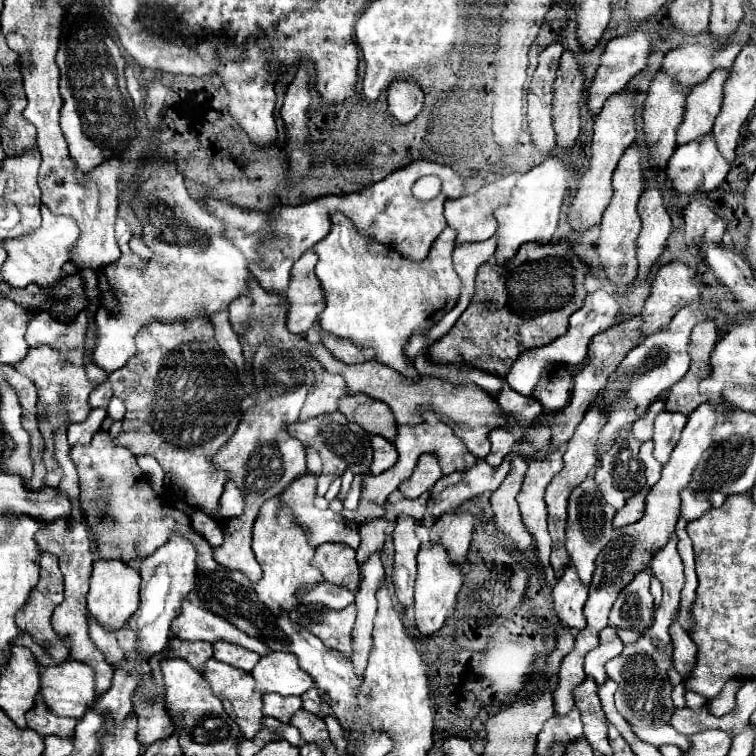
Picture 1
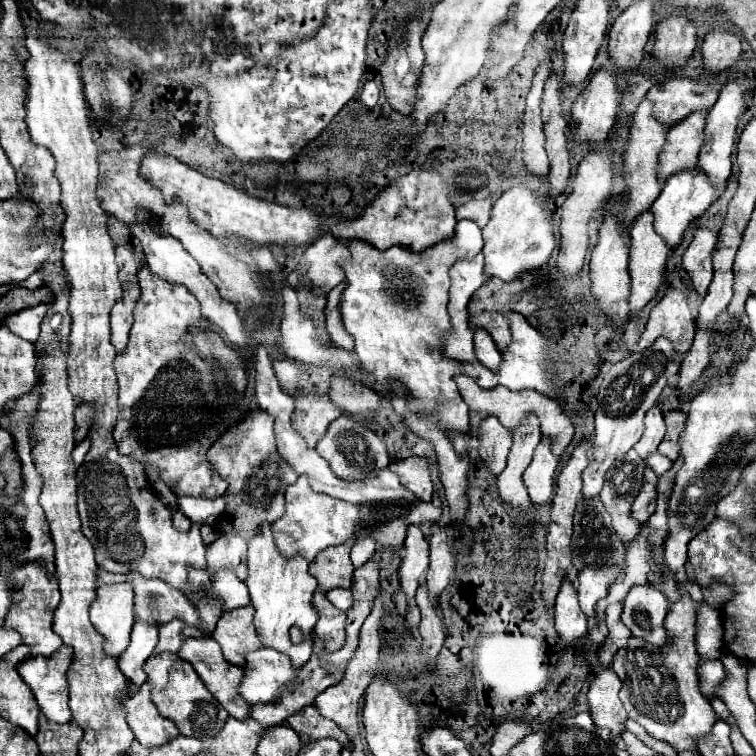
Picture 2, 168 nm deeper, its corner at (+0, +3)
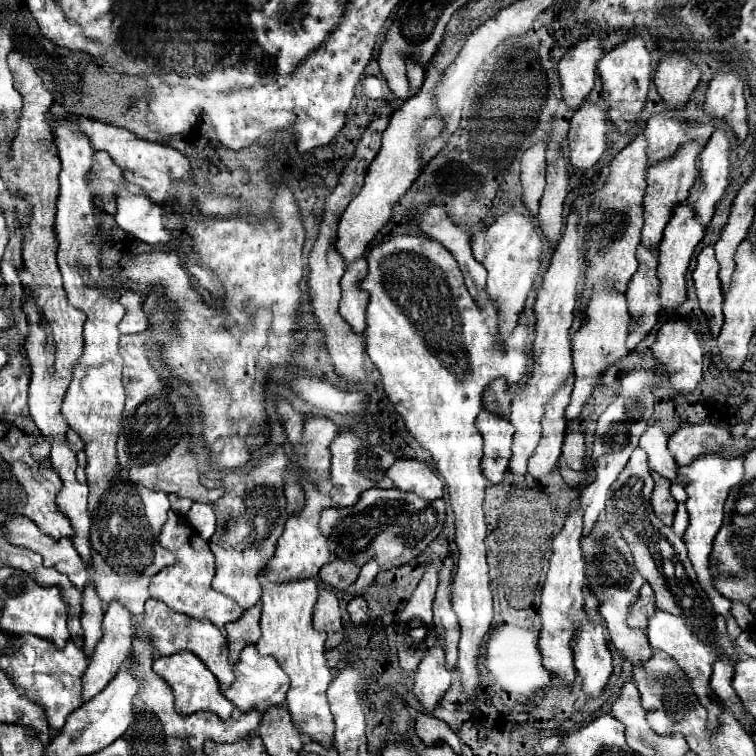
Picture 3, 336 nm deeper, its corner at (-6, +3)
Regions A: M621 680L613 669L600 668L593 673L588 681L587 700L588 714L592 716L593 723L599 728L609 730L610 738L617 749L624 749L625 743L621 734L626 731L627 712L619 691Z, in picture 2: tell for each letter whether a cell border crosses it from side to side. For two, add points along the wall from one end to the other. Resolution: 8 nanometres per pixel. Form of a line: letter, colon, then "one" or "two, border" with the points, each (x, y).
A: one

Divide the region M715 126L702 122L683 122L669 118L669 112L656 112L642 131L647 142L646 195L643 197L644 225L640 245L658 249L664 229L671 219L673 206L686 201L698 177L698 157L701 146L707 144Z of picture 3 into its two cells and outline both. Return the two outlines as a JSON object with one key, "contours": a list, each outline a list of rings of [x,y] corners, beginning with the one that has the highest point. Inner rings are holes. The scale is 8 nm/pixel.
{"contours":[[[[656,112],[642,131],[647,142],[647,167],[674,156],[680,145],[696,141],[704,146],[710,140],[715,126],[702,122],[683,122],[669,118],[669,112]]],[[[688,141],[680,145],[676,153],[668,160],[648,167],[646,174],[646,195],[643,197],[644,225],[640,245],[646,245],[649,249],[658,249],[663,238],[664,229],[671,219],[673,206],[686,201],[690,195],[690,189],[694,187],[698,177],[698,157],[702,152],[701,145],[696,141]]]]}

